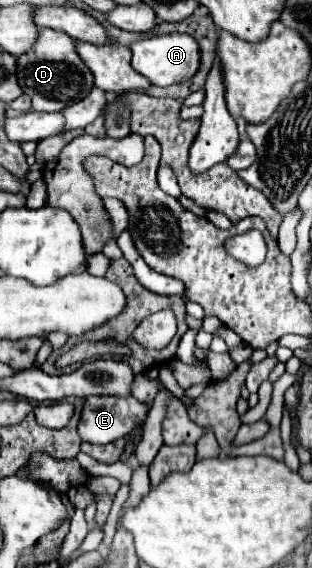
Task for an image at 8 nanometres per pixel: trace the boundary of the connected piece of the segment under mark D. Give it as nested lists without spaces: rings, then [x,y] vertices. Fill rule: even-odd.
[[[40,29],[34,47],[16,59],[16,77],[20,89],[32,97],[34,111],[62,111],[64,107],[84,99],[92,89],[92,73],[80,61],[72,47],[74,39],[62,31]]]

